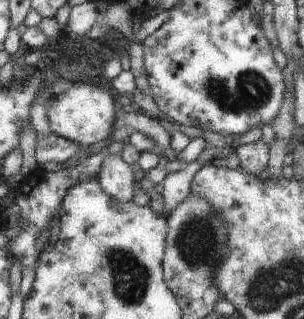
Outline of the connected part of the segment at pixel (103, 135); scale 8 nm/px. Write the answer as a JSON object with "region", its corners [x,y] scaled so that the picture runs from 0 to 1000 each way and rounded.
{"region":[[[283,254],[227,263],[214,288],[184,301],[158,342],[158,395],[178,423],[263,455],[270,464],[332,445],[362,429],[382,404],[382,342],[355,285],[336,273],[283,263]]]}

